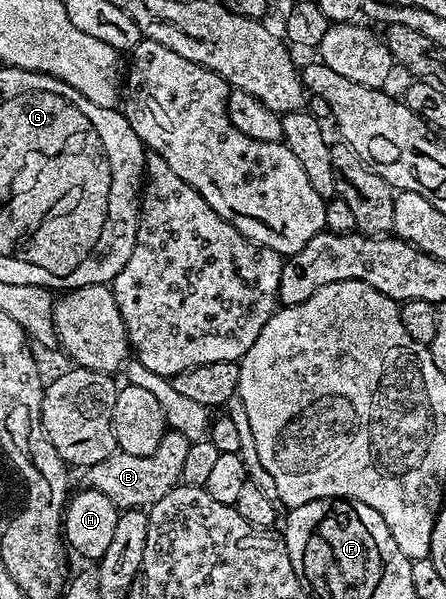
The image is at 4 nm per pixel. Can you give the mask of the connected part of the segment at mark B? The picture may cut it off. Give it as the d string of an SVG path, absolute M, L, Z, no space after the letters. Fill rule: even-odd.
M167 431L160 439L160 445L152 455L128 455L115 451L108 455L108 459L100 459L100 463L89 466L85 470L85 484L91 489L100 491L112 499L112 503L119 510L128 509L149 510L168 491L172 491L180 481L180 467L184 467L184 458L188 456L190 441L179 433Z

